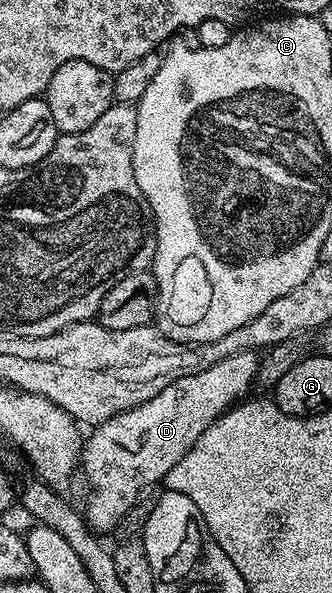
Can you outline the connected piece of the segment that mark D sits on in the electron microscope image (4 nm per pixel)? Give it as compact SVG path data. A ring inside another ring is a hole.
M248 351L229 355L229 359L221 359L221 363L213 363L213 367L205 367L205 371L197 371L197 375L185 375L169 387L165 387L156 397L133 407L124 413L113 415L105 423L94 426L86 434L83 443L83 456L81 458L81 473L87 476L91 484L91 494L87 497L87 511L85 520L96 534L104 535L116 528L119 520L133 508L140 504L143 497L155 484L162 482L181 463L181 459L205 435L207 428L219 420L240 399L246 398L251 384L256 384L259 376L260 358L254 352Z

